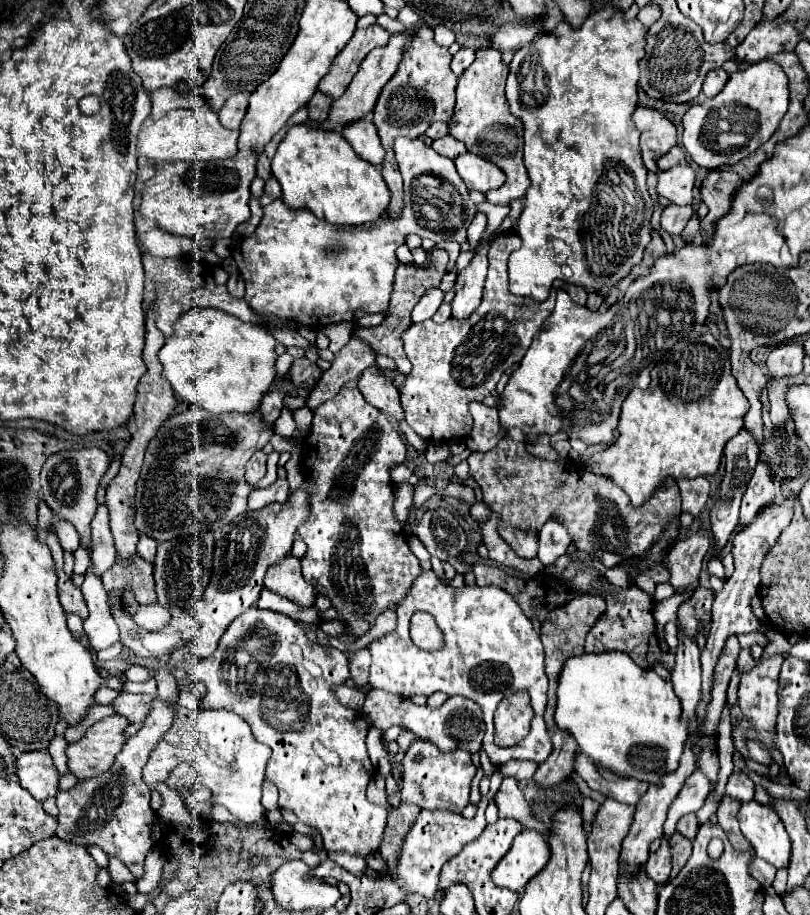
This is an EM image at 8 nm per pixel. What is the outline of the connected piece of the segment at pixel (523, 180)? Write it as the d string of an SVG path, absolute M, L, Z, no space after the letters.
M493 48L477 50L475 62L459 78L455 114L449 120L451 136L465 142L469 152L493 162L505 172L507 182L497 190L485 192L485 200L497 206L507 206L511 200L523 198L529 188L529 180L527 180L527 172L523 164L523 122L515 118L509 110L509 104L505 98L507 74L509 74L509 68L501 62L501 54L497 50Z

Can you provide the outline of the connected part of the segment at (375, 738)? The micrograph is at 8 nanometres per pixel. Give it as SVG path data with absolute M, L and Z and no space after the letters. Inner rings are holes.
M371 726L368 730L366 745L369 758L376 768L378 774L381 774L386 779L386 792L388 795L397 794L399 786L393 780L392 766L387 759L387 751L385 750L381 740L383 730Z

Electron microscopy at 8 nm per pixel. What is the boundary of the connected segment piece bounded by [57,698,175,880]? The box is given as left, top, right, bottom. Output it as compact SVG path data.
M159 698L151 702L151 712L143 720L143 728L131 736L123 750L117 754L113 768L107 772L79 782L75 788L57 794L59 806L59 826L57 836L79 846L97 844L109 856L119 856L123 864L131 870L135 880L143 878L143 860L151 850L151 834L149 824L155 820L155 812L149 806L149 786L141 778L141 770L149 760L151 750L163 738L163 734L171 728L175 716L175 706L167 704Z

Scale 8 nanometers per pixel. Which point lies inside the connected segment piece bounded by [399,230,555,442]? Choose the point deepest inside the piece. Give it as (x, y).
(453, 363)

